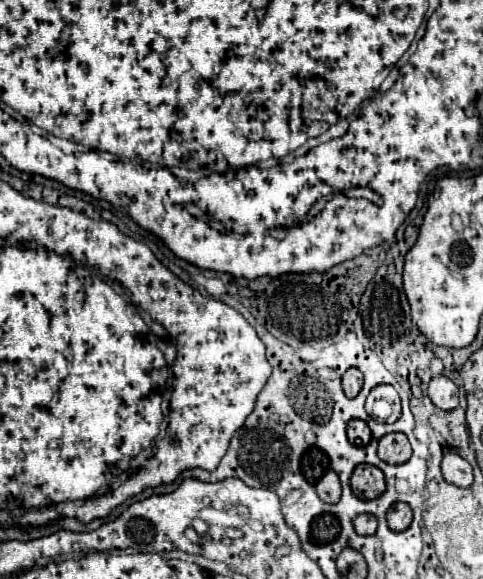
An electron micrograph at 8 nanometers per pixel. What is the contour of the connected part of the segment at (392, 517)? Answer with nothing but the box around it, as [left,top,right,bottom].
[386,502,412,532]

